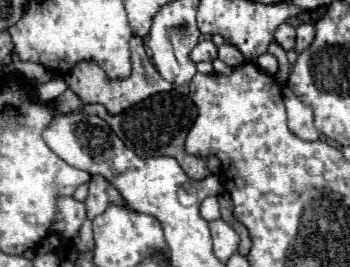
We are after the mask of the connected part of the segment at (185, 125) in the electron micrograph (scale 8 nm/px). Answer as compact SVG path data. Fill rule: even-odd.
M169 90L169 92L155 94L139 104L135 104L127 112L121 112L119 116L109 116L105 112L105 108L99 104L85 106L85 112L101 116L113 128L113 132L127 144L127 148L131 148L141 158L171 156L179 162L183 172L193 180L203 180L211 174L207 168L207 162L203 158L195 158L195 156L189 156L185 152L185 138L187 138L187 132L191 130L191 126L197 118L197 108L191 102L191 98L181 90Z

